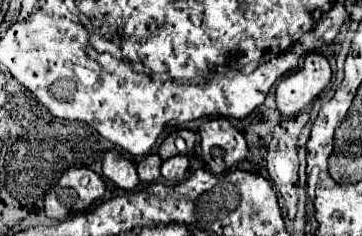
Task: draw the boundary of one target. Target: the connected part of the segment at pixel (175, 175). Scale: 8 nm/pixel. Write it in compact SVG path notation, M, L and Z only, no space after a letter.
M175 155L175 157L167 159L167 161L163 161L163 165L161 165L161 175L163 175L163 179L175 183L175 181L181 181L181 179L185 177L187 167L189 167L187 155Z

